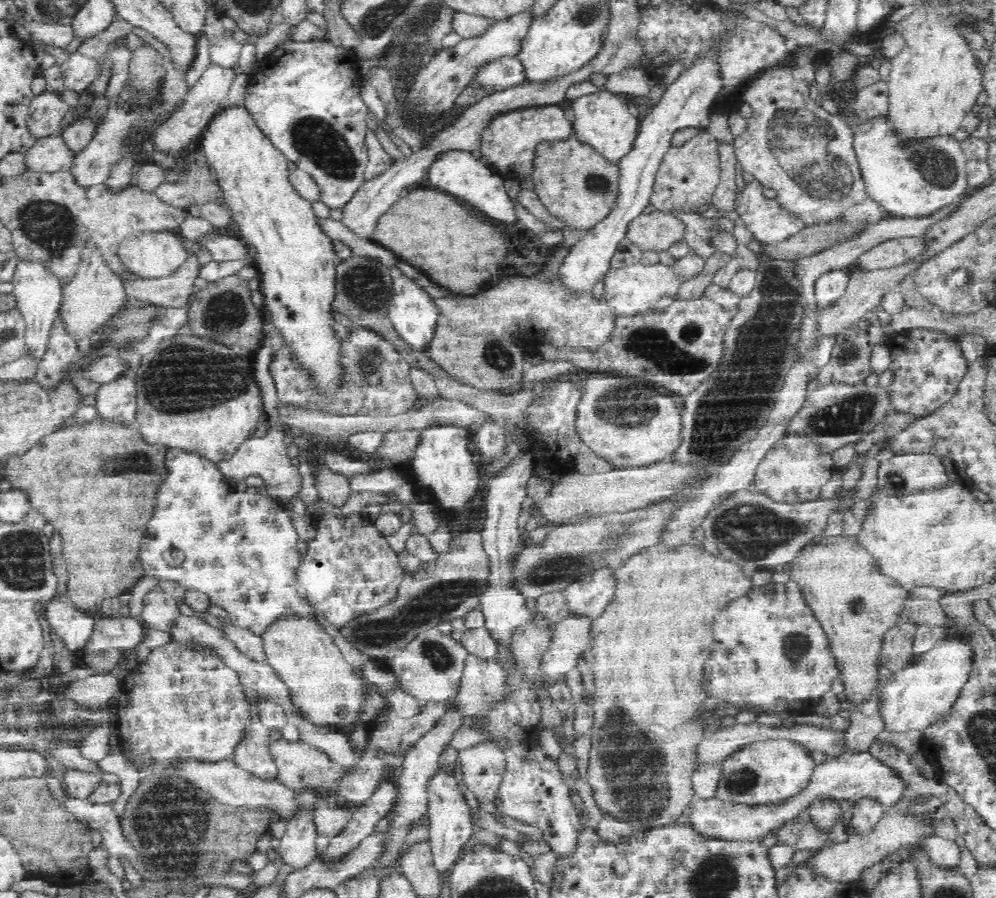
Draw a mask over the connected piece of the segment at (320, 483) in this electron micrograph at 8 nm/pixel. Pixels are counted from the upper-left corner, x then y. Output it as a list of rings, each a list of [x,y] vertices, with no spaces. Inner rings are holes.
[[[324,466],[316,474],[315,487],[324,502],[330,502],[336,507],[343,506],[353,492],[346,475],[334,472]]]

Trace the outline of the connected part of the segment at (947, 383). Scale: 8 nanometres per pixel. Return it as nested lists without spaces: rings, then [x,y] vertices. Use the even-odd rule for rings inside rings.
[[[915,328],[894,333],[886,340],[886,346],[892,351],[890,369],[894,371],[894,380],[889,386],[898,412],[921,418],[931,415],[953,399],[968,364],[961,345],[952,338],[942,331]]]

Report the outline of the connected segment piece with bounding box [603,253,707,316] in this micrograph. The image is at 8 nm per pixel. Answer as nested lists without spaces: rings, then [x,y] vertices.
[[[691,253],[674,264],[642,265],[641,263],[629,267],[618,268],[609,271],[603,276],[603,296],[614,309],[618,316],[637,315],[646,312],[648,309],[655,309],[658,299],[662,296],[676,296],[682,282],[699,275],[706,266],[707,261]]]

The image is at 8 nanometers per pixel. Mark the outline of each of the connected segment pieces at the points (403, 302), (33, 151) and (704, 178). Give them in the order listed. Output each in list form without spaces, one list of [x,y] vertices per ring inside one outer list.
[[[393,273],[393,294],[390,300],[388,318],[398,333],[398,336],[409,344],[414,352],[424,353],[424,350],[430,346],[434,332],[438,324],[438,312],[434,308],[434,302],[430,300],[430,295],[421,286],[418,286],[413,280],[406,278],[404,274]]]
[[[53,135],[36,139],[25,154],[25,162],[27,168],[34,172],[60,172],[62,169],[68,172],[74,157],[64,145],[62,136]]]
[[[702,130],[680,148],[672,146],[664,154],[655,177],[651,204],[658,211],[676,209],[687,213],[697,212],[700,207],[710,205],[712,195],[719,186],[720,170],[718,140],[710,132]]]

